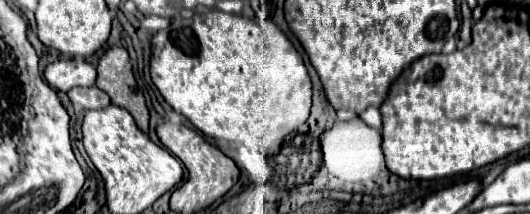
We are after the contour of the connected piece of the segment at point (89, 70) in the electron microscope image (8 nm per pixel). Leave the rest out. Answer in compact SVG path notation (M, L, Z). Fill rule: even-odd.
M59 59L45 67L45 79L53 89L69 91L71 87L93 87L95 85L95 67L85 59Z

